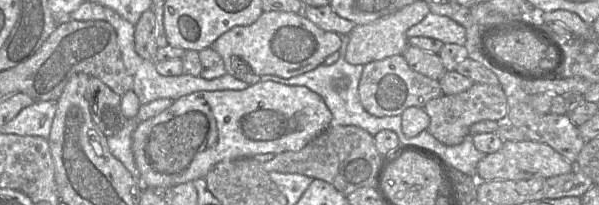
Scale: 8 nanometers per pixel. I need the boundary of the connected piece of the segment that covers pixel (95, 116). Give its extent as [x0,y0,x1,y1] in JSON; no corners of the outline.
[86,77,128,138]

